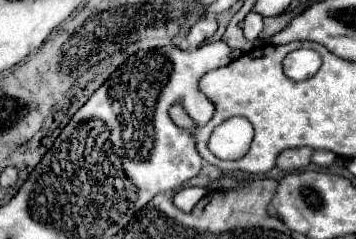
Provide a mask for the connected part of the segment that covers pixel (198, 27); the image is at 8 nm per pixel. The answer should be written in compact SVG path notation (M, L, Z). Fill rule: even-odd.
M207 16L207 18L201 18L199 22L195 22L187 34L187 40L191 46L199 46L203 44L207 38L213 36L213 32L217 30L217 20L213 16Z

